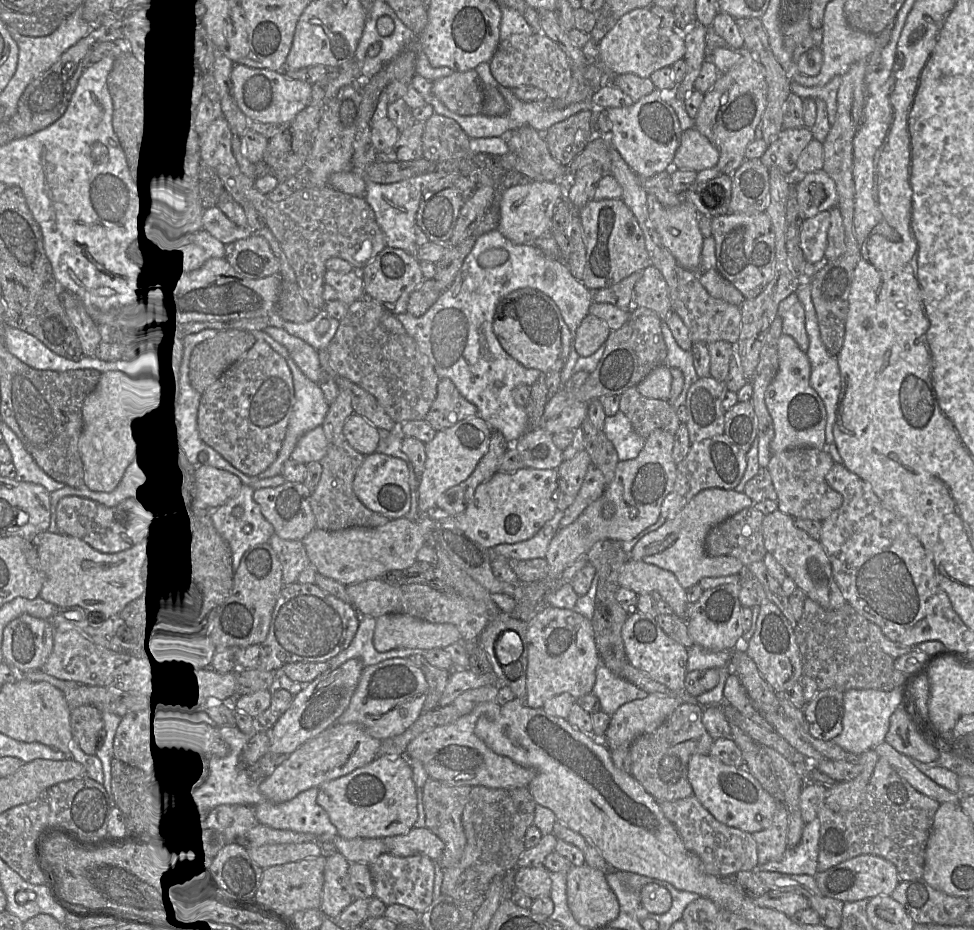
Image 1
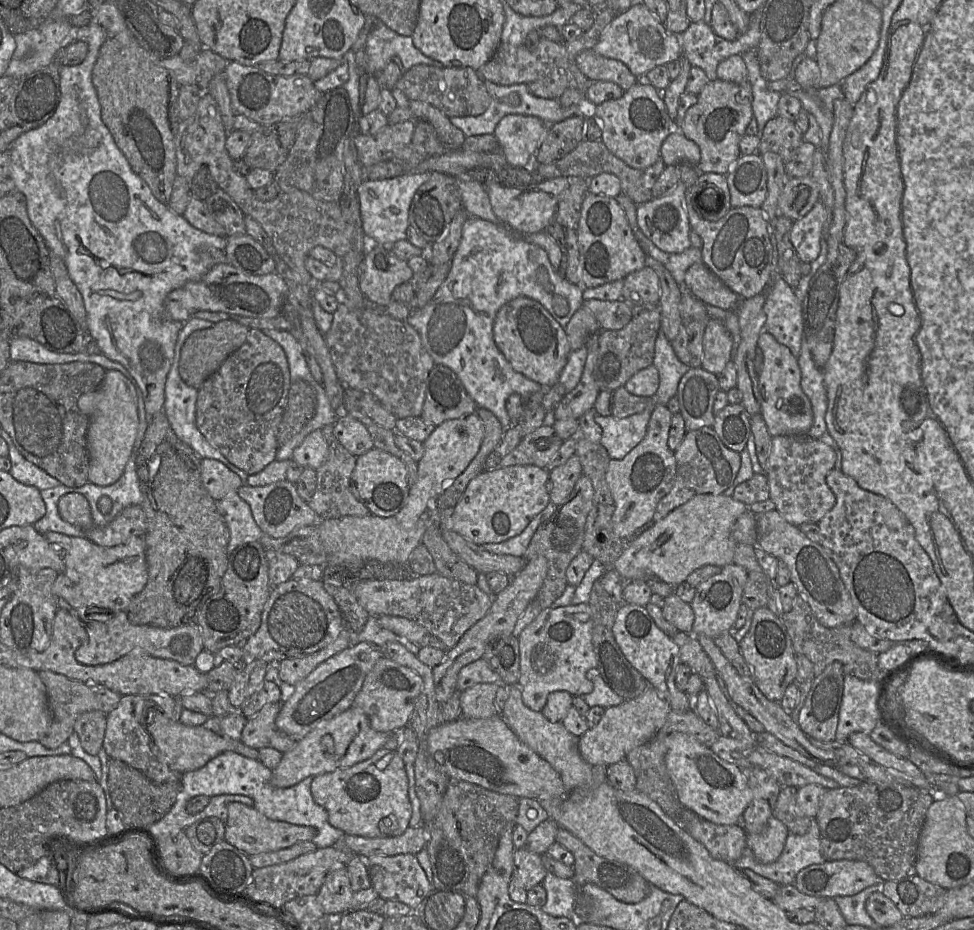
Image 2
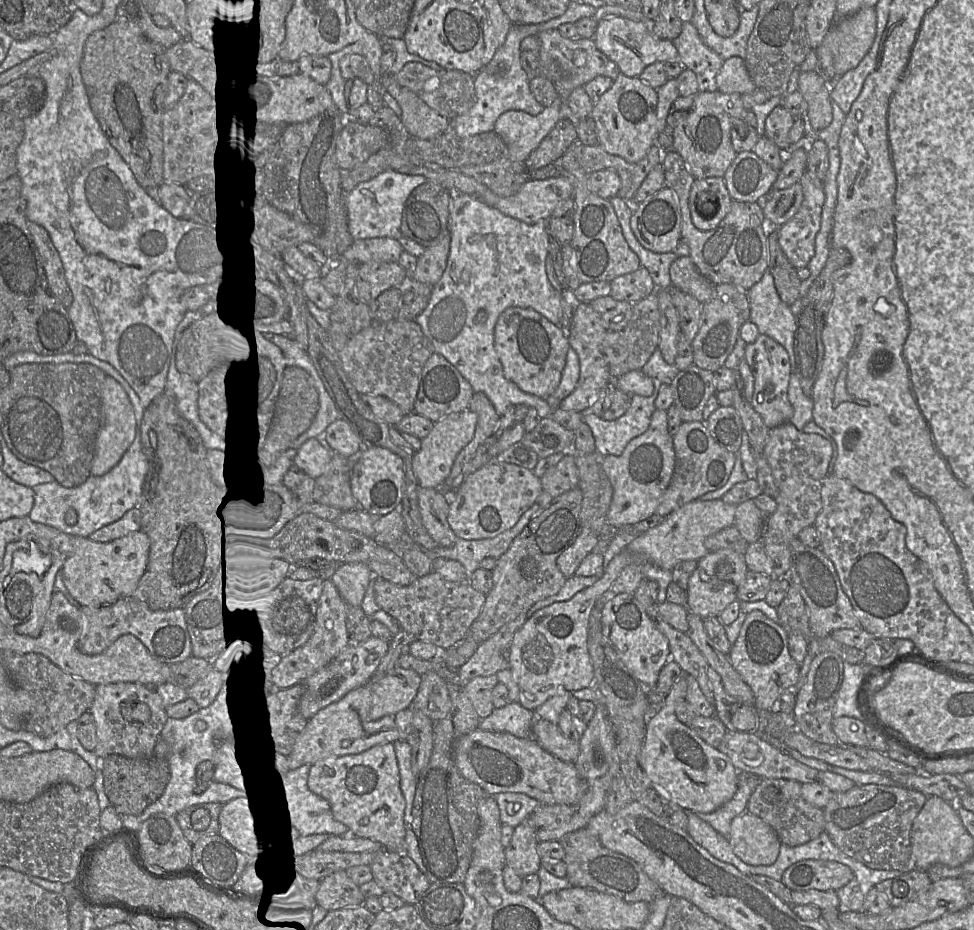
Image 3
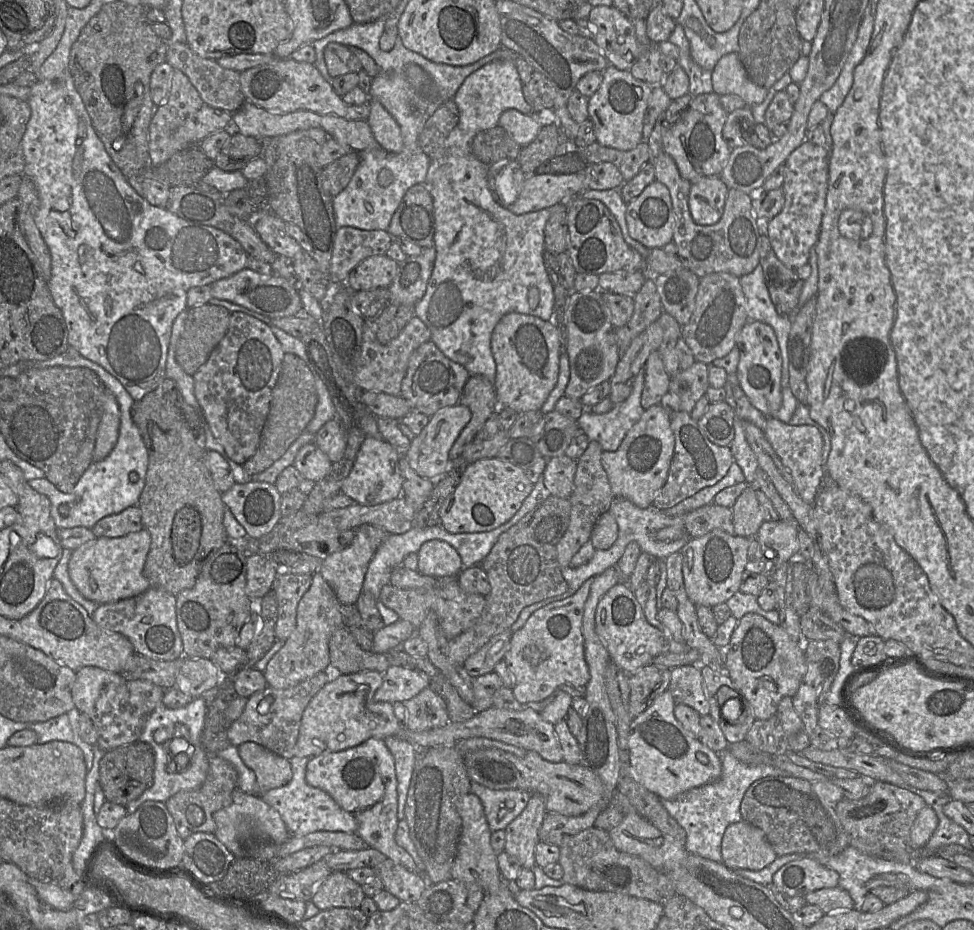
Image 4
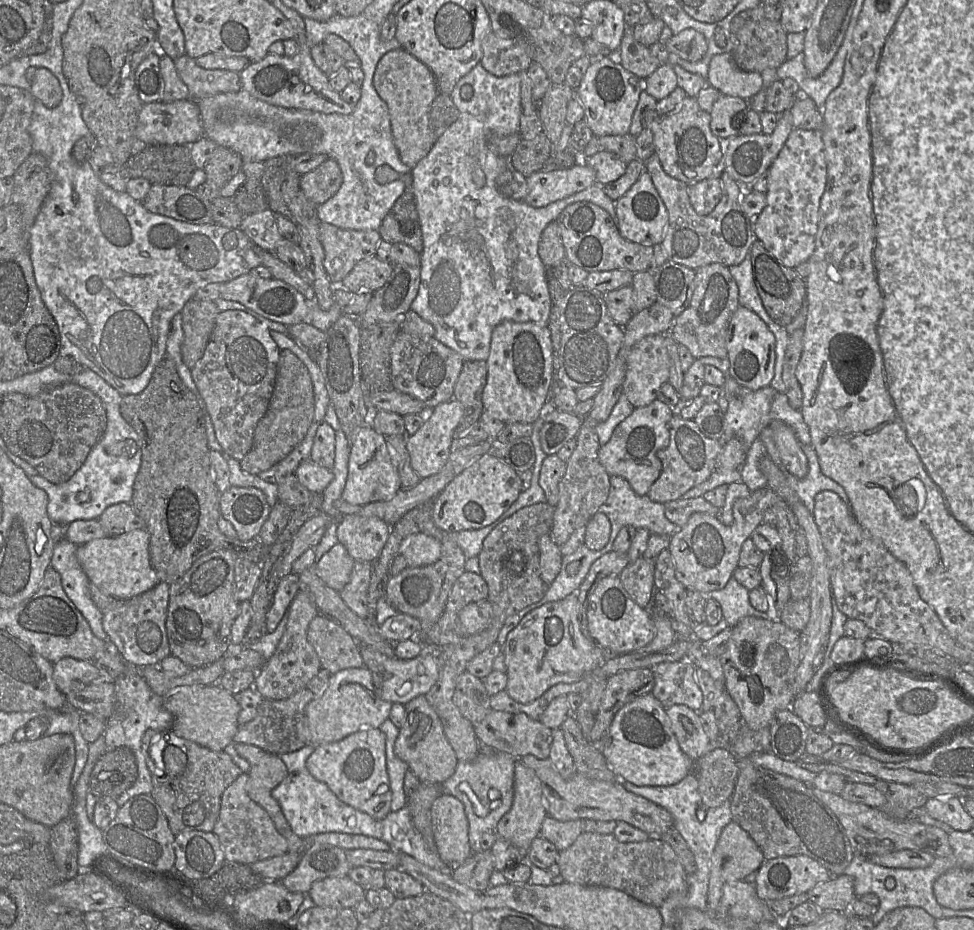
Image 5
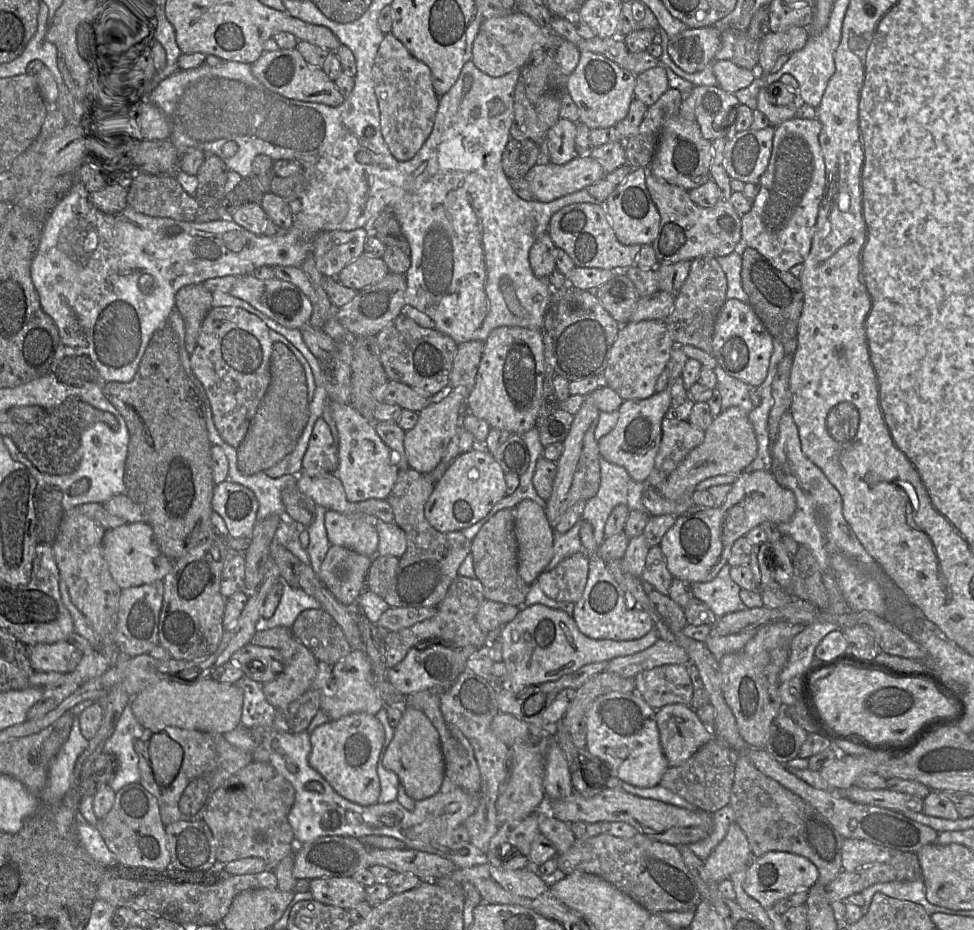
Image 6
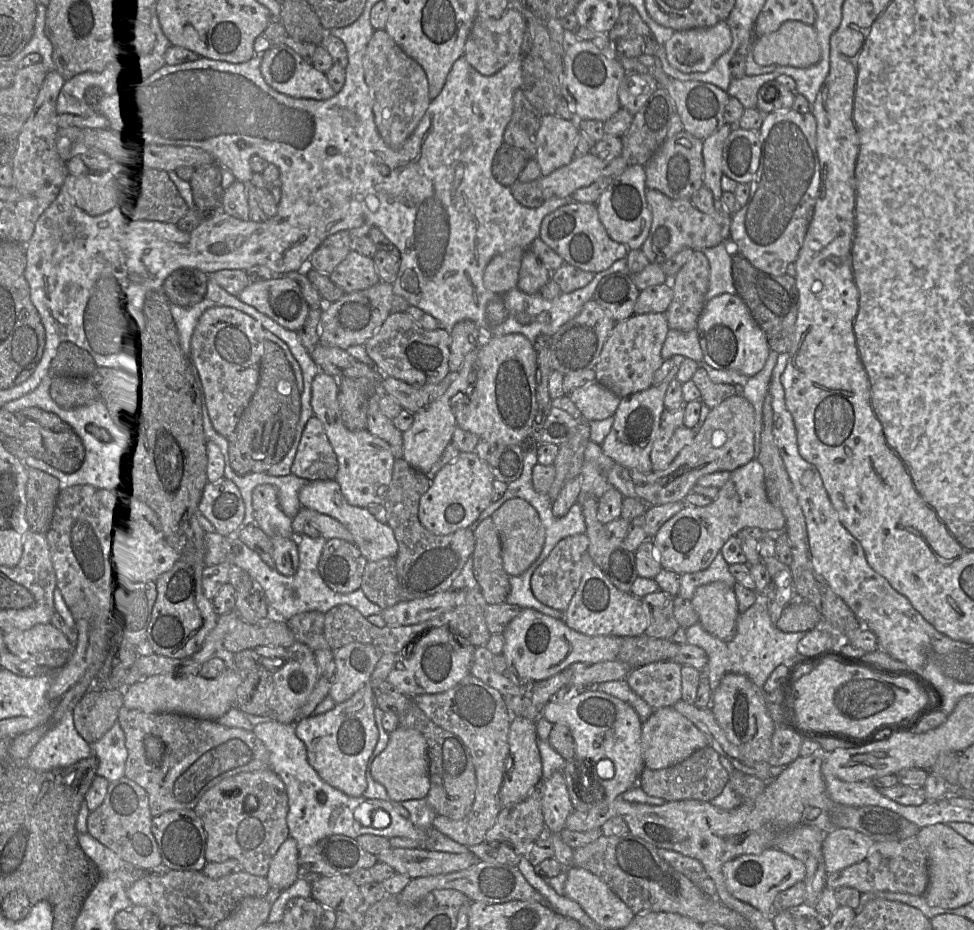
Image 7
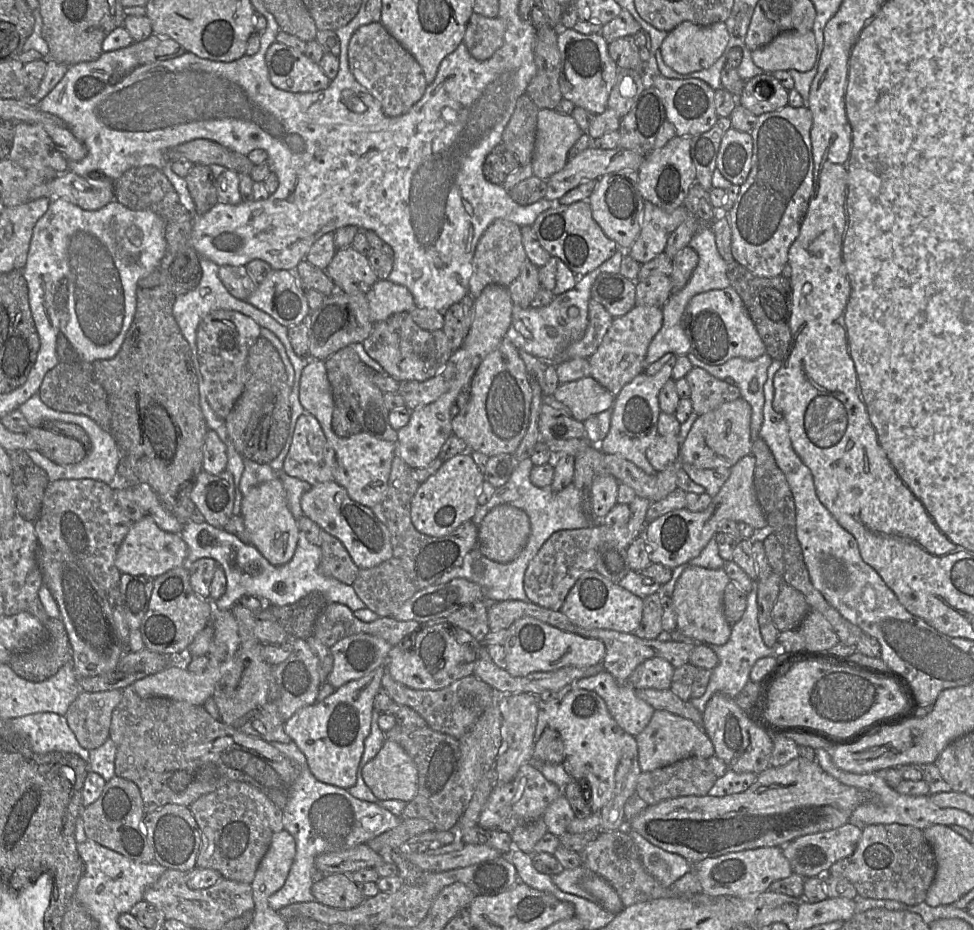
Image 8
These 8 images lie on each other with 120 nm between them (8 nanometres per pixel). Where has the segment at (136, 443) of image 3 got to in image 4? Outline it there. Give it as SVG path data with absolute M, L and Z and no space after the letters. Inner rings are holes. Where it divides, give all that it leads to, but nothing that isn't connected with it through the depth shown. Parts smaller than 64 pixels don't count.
M80 355L79 361L65 362L65 366L72 368L85 367L92 370L101 379L106 390L114 395L120 410L118 439L115 447L106 458L101 461L93 461L88 466L71 492L65 493L58 490L45 477L32 479L28 483L32 489L45 495L50 500L51 518L58 529L79 526L91 529L105 516L117 514L130 506L138 504L139 497L145 485L148 454L140 433L131 418L131 409L134 400L122 384L102 366ZM63 505L70 507L70 512L67 516L63 516L60 513L60 507Z

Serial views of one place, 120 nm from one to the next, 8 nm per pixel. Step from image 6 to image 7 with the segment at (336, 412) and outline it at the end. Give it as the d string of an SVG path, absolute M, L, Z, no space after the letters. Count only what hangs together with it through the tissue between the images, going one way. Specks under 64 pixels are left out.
M319 371L312 381L311 406L336 454L338 471L335 480L346 501L361 508L382 504L389 489L395 461L389 444L367 429L351 431L345 427L338 401L338 379L323 371Z

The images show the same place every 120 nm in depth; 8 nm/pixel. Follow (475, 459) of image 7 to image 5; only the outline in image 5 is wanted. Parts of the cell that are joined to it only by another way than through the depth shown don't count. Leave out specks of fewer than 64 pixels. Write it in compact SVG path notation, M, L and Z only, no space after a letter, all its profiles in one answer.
M491 452L486 453L468 465L432 500L432 520L449 533L481 529L497 521L522 491L518 473Z

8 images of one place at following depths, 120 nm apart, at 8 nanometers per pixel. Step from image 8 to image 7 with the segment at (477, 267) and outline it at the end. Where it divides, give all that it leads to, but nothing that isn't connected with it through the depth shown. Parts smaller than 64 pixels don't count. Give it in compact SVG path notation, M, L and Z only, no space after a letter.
M515 247L494 256L485 268L484 286L496 295L503 295L515 288L525 252L526 250Z

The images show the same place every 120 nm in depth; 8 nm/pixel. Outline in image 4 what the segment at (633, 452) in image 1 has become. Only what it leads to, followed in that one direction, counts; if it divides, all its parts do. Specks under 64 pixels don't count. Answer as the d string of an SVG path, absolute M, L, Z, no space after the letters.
M638 373L633 381L630 395L621 403L603 414L592 413L584 408L577 420L580 430L590 441L597 441L603 451L616 451L627 432L639 421L645 409L641 405L641 394L645 373Z

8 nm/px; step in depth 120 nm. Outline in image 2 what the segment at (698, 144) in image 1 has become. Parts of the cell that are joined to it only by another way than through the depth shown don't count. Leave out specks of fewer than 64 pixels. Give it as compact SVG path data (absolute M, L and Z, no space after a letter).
M678 130L669 134L663 141L660 157L666 166L676 166L681 163L697 166L701 158L701 152L694 141Z

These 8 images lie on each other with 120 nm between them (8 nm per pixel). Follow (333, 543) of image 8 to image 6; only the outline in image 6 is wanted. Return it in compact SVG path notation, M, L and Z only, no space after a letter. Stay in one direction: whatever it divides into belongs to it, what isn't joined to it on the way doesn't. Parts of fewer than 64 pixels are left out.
M331 545L321 563L319 579L339 602L355 604L365 589L371 560L351 549Z

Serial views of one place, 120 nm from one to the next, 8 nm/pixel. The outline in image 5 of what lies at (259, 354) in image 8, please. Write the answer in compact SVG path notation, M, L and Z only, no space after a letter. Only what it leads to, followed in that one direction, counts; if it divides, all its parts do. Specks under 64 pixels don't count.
M280 350L273 393L266 413L255 428L252 447L239 462L241 469L258 475L283 460L305 438L313 422L314 409L314 388L306 365L292 351Z

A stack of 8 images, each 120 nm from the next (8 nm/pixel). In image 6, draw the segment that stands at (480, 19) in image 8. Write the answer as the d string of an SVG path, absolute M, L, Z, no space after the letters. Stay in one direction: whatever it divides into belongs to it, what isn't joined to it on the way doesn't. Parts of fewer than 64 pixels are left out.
M512 11L503 17L484 19L472 45L471 62L491 77L502 77L525 66L535 48L556 51L563 41L554 33L546 33L529 16Z

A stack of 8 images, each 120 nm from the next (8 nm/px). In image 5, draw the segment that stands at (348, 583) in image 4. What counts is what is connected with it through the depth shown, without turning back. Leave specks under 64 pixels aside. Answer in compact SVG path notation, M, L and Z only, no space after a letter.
M336 543L315 563L315 573L331 589L339 592L349 581L354 559Z

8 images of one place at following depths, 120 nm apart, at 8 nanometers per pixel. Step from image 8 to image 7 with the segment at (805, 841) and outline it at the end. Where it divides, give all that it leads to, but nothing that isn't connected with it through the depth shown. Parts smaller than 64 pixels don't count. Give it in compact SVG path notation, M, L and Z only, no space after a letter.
M849 828L832 829L827 833L822 851L827 873L833 873L864 860L875 841Z

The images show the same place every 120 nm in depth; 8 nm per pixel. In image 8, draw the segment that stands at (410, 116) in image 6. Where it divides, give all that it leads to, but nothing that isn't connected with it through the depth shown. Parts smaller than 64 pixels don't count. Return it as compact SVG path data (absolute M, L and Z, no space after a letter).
M380 22L360 26L349 41L347 55L351 73L380 102L386 116L407 113L424 95L427 82L422 68Z

